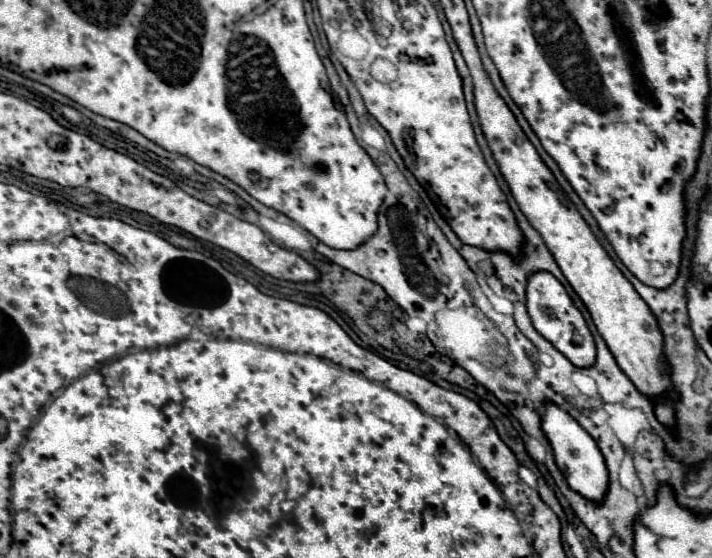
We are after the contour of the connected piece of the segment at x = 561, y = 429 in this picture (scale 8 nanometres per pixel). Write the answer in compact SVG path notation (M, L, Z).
M547 403L545 405L545 415L541 419L541 427L553 447L555 453L555 463L561 469L561 473L565 475L569 487L573 491L577 491L579 495L583 495L585 499L593 501L593 503L601 503L609 491L609 471L603 459L601 449L597 447L595 439L561 407Z

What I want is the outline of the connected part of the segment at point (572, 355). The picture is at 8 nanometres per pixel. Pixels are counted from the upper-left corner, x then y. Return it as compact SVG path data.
M535 273L529 277L527 285L527 311L533 321L533 327L537 333L565 333L565 357L579 369L591 367L595 363L595 341L593 335L579 313L579 309L573 305L571 297L567 295L565 287L549 273Z

